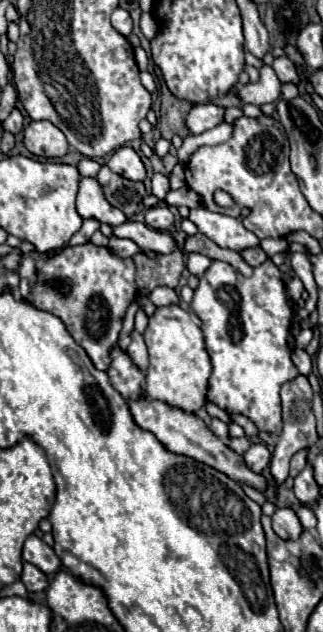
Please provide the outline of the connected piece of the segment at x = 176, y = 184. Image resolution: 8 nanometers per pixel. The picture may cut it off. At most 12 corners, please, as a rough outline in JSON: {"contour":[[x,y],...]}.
{"contour":[[181,164],[171,170],[171,190],[185,186]]}

